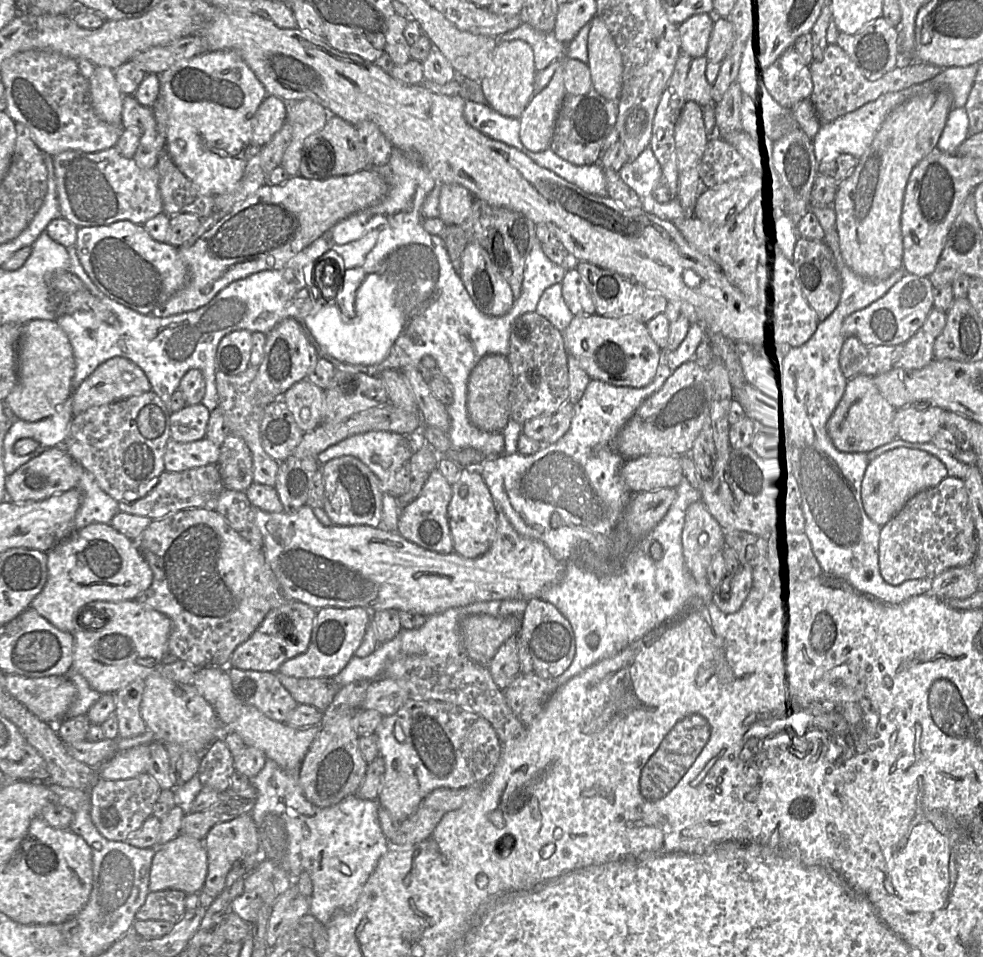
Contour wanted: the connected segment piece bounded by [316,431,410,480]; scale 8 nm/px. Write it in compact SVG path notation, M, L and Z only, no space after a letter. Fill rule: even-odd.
M369 431L356 434L330 446L319 453L316 458L319 464L323 465L334 458L346 455L354 456L368 466L378 478L380 477L383 480L387 480L390 477L390 474L386 472L389 468L384 467L391 465L389 462L393 461L392 455L393 451L395 452L396 446L403 446L404 448L410 447L408 439L396 436L396 433L397 432L392 431ZM373 455L378 455L380 457L380 462L373 462Z

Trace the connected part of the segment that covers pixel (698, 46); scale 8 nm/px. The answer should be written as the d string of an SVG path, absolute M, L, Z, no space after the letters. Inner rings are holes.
M694 15L678 25L680 51L691 58L704 56L713 28L714 15Z

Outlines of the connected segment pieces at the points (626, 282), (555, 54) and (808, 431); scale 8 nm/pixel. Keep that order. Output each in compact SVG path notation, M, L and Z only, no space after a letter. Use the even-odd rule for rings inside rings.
M575 261L574 268L580 273L586 284L598 315L609 318L634 318L643 323L664 312L668 300L657 292L651 292L642 285L617 272L601 268L586 261Z
M525 23L499 36L498 43L512 40L523 40L532 47L536 74L556 60L563 59L567 47L556 38L554 31L542 32Z
M838 258L838 266L842 292L837 307L825 320L819 322L816 331L806 343L799 347L788 348L787 383L782 396L786 403L788 422L793 428L794 442L791 452L806 490L807 506L811 516L810 533L816 541L816 548L827 564L827 568L832 573L846 577L851 583L885 603L900 604L914 596L930 593L933 579L916 578L901 584L891 584L886 580L881 568L879 550L882 526L868 516L862 499L862 481L869 464L867 453L841 451L829 435L828 422L842 399L848 382L839 364L840 352L846 339L842 333L844 319L884 296L907 272L902 266L888 278L872 281L855 274L842 258Z

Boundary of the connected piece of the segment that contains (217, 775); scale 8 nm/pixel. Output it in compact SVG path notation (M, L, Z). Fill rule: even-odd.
M223 738L215 739L202 755L197 772L201 785L223 793L230 787L234 771L234 757L228 746Z

